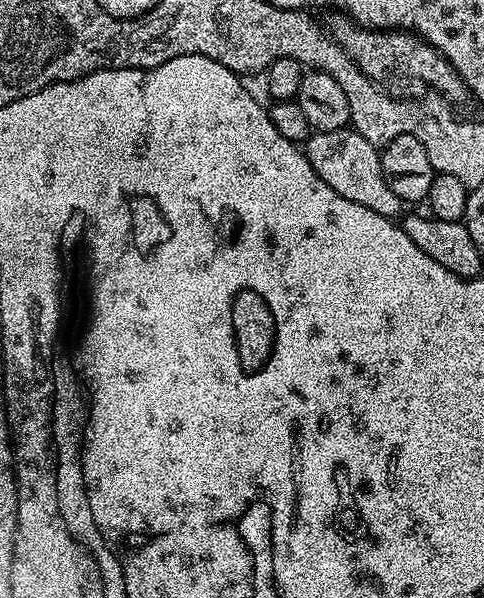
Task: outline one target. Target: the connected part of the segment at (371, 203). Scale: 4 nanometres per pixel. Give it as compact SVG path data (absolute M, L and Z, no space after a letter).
M347 126L340 130L328 130L327 132L314 132L304 145L304 151L308 162L316 174L336 194L348 198L348 202L356 202L368 210L376 210L376 214L398 218L404 209L404 201L396 198L394 191L384 182L384 170L379 149L368 138L364 138L353 127Z

